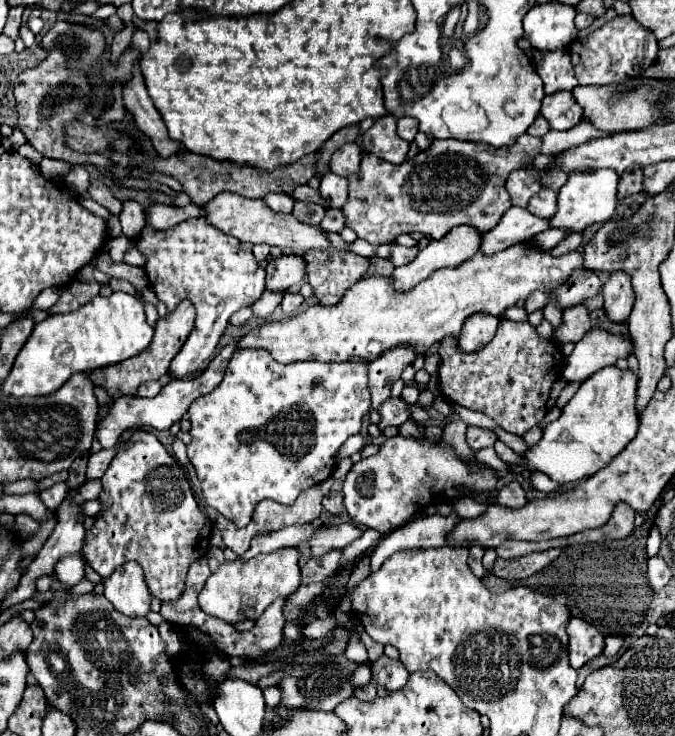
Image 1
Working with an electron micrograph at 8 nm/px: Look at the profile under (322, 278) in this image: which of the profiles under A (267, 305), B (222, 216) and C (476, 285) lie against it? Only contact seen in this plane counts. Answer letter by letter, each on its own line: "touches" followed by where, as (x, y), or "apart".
A: apart
B: touches (318, 249)
C: touches (343, 295)

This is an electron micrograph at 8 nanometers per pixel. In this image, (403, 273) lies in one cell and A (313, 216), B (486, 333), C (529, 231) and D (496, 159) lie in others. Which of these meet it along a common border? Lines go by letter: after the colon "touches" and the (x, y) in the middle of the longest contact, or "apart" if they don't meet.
A: apart
B: apart
C: touches (480, 242)
D: touches (459, 225)

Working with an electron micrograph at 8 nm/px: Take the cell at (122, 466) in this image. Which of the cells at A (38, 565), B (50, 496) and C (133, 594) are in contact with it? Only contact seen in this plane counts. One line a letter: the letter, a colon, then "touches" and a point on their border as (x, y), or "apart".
A: touches (83, 540)
B: apart
C: touches (142, 574)

